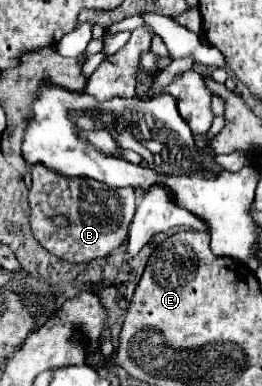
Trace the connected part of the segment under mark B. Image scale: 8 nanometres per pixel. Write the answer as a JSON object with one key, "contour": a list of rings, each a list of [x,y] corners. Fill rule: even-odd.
{"contour":[[[36,164],[32,168],[32,188],[28,198],[34,236],[46,250],[70,262],[102,258],[122,246],[128,238],[128,228],[136,212],[132,188],[108,188],[108,184],[98,184],[98,180],[84,178],[64,180],[62,176],[56,176],[56,172],[48,172],[44,164]],[[54,216],[64,216],[68,220],[66,228],[56,228]]]}

